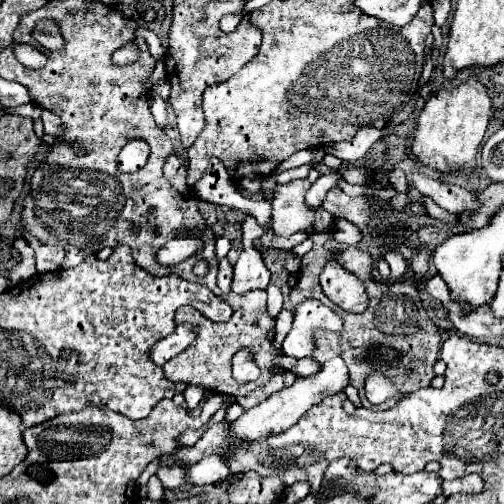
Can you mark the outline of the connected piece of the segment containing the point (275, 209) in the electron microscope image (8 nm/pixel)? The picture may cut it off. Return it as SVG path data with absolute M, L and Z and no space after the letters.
M302 178L276 188L276 198L272 200L272 228L278 236L292 236L294 232L314 234L334 230L334 216L330 212L324 208L312 210L304 202L308 186L308 178Z

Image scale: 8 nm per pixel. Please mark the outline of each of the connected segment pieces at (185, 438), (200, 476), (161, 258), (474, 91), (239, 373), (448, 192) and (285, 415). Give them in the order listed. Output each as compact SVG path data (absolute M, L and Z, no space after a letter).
M210 424L204 426L200 430L186 429L178 438L178 446L193 446L210 427Z
M206 456L204 460L200 460L200 464L192 464L186 470L188 470L188 478L192 486L214 484L224 480L230 474L226 464L218 456Z
M184 234L184 236L178 236L176 240L168 242L158 252L156 260L164 266L174 266L192 254L200 254L200 248L202 248L202 244L200 244L200 238L196 234Z
M470 76L462 82L456 92L436 92L432 94L418 118L418 130L412 140L414 154L428 166L442 172L462 172L468 174L478 154L478 146L486 134L488 122L492 116L492 102L486 86Z
M236 352L234 354L234 364L232 364L232 374L236 380L258 380L260 378L260 366L254 362L254 356L250 352Z
M418 170L412 172L410 182L420 194L430 196L440 208L448 210L450 214L462 214L464 210L478 210L476 196L472 192L468 192L466 188L462 188L462 186L432 180L432 178L424 176Z
M332 358L330 362L322 364L322 370L314 376L298 376L296 382L290 388L284 388L276 394L272 394L268 400L264 400L262 404L246 410L238 420L234 420L236 424L236 434L238 436L248 436L252 440L264 440L264 436L272 436L276 432L284 432L284 428L290 428L292 424L296 424L296 420L308 412L314 404L318 404L320 400L324 400L326 396L332 396L340 390L344 390L348 386L348 368L340 358Z

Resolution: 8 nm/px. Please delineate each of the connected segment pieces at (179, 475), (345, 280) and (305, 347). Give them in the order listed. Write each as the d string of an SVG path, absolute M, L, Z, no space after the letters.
M162 464L162 466L158 468L156 476L160 478L162 486L164 486L164 488L170 488L170 490L184 486L184 482L188 480L188 478L186 478L186 470L184 470L182 466L166 466L166 464Z
M332 258L326 262L320 274L320 284L326 296L342 310L362 314L370 304L364 282L354 272L346 270L340 262Z
M306 298L296 306L294 324L283 341L283 353L294 358L312 356L316 350L316 330L342 330L344 320L316 298Z

